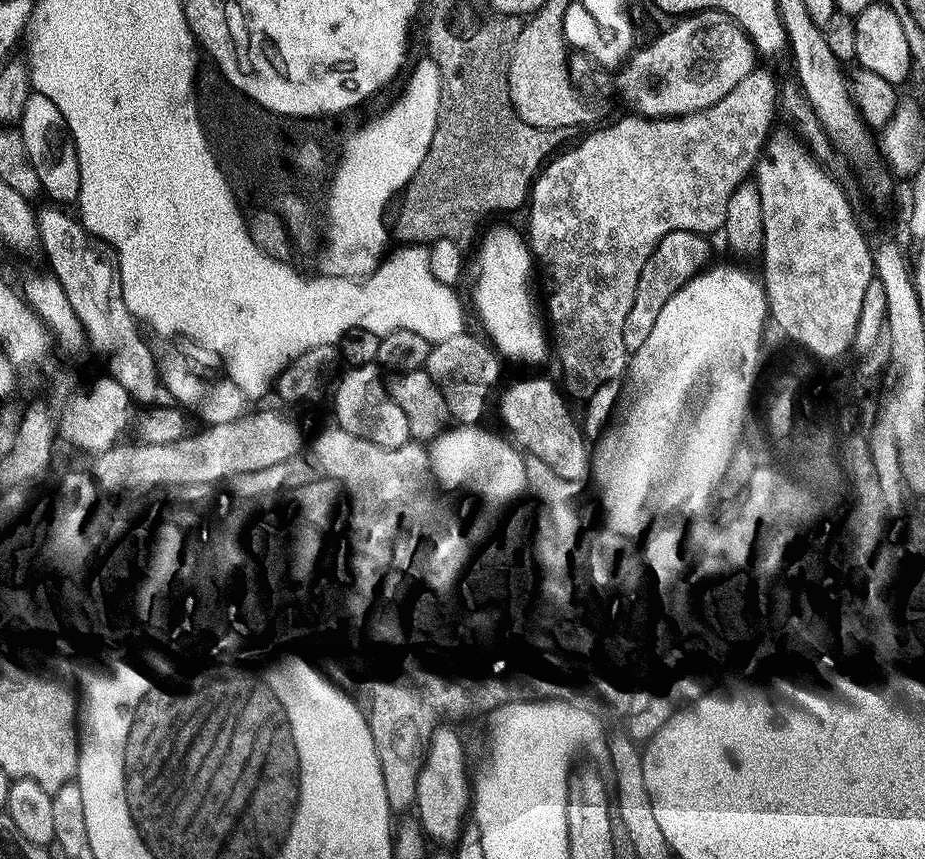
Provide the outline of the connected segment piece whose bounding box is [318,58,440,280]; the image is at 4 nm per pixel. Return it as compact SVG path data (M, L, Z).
M423 58L411 69L406 94L384 120L376 120L352 144L344 159L329 205L328 247L318 258L319 271L336 280L359 280L364 273L364 252L381 252L389 247L390 228L384 225L384 207L392 195L404 189L408 179L422 166L434 138L440 105L440 71L431 58Z

